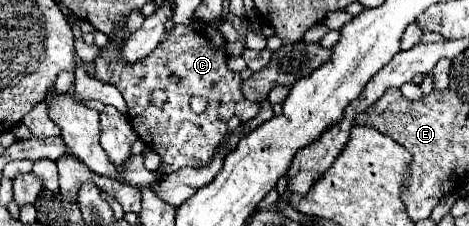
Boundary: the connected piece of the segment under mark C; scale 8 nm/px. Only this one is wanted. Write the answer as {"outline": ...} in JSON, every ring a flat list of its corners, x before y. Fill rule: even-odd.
{"outline":[[203,21,177,25,167,41,161,41,149,57,135,65,121,63,121,47,123,43,105,47,103,55,95,61,95,79,111,81,119,89,129,107,127,117,135,133,147,149,161,155,161,171,173,173,181,167,201,167,201,163,209,163,213,151,227,135,227,121,235,115,235,103,243,99,241,77,227,67,223,35],[193,95,203,95,209,101,203,115,195,115,189,109]]}

